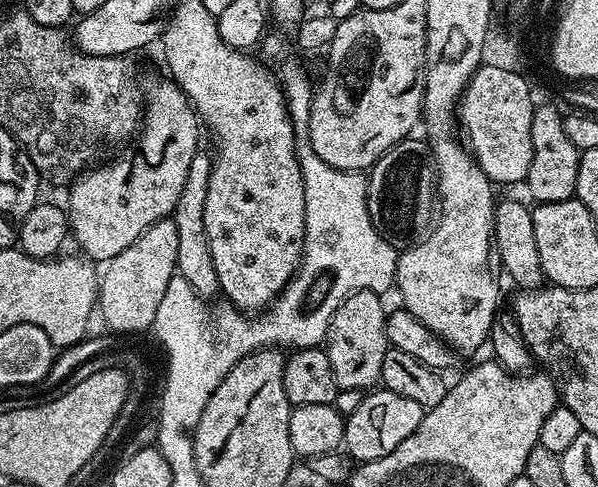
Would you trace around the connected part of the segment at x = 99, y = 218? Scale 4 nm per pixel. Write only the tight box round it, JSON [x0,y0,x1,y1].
[67,75,199,263]

